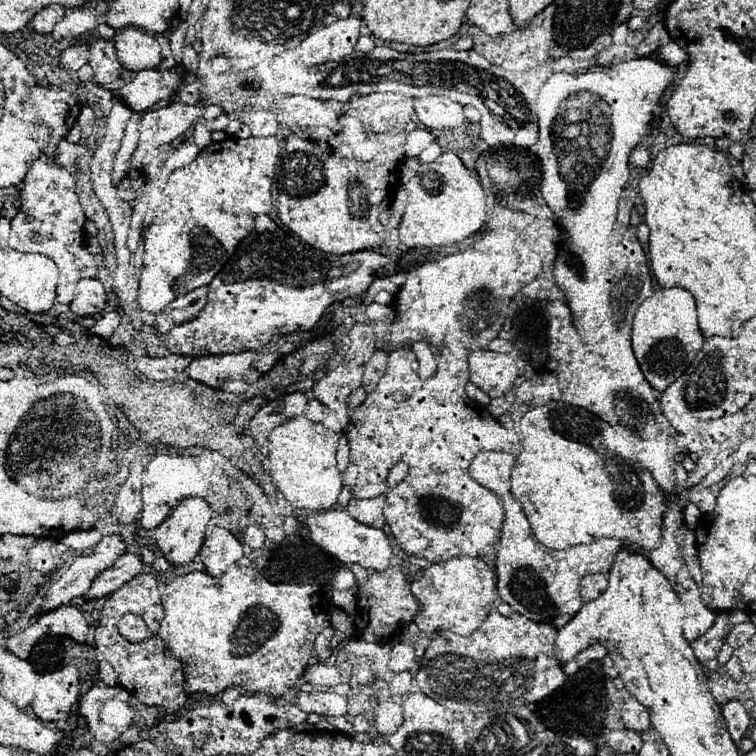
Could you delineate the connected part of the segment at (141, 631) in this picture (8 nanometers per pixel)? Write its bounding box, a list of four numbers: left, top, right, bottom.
[118,614,145,643]

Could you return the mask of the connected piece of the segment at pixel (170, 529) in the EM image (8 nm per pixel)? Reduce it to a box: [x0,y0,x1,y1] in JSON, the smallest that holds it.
[137,498,212,566]

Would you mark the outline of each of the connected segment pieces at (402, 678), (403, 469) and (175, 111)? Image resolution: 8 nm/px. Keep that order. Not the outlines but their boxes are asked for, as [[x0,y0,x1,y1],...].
[[388,672,410,696],[386,462,408,488],[130,102,225,172]]

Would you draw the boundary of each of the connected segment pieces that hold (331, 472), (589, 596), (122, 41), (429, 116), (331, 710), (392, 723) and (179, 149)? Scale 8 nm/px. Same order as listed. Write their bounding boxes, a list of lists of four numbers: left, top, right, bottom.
[[270,416,342,510],[580,574,608,602],[112,28,162,72],[412,96,464,130],[296,692,346,716],[374,700,402,736],[166,142,198,170]]

